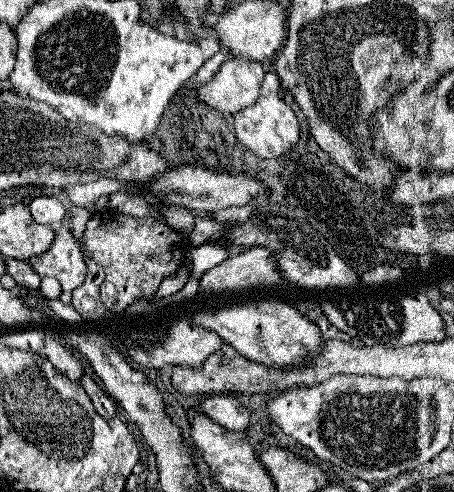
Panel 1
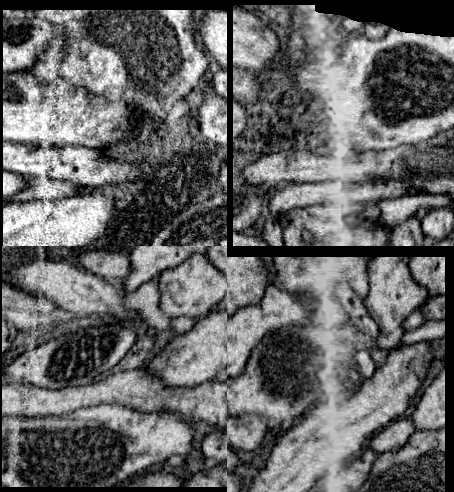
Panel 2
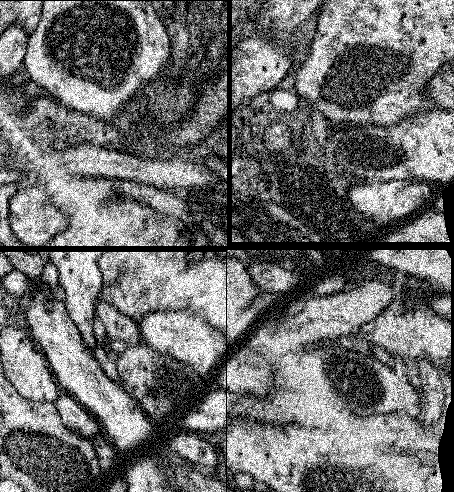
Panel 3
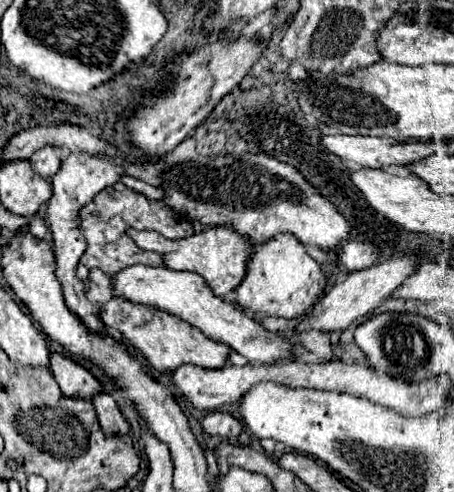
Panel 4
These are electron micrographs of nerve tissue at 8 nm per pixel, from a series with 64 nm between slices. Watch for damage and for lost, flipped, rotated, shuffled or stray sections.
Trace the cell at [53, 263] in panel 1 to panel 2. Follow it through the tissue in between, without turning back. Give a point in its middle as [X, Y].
[393, 294]

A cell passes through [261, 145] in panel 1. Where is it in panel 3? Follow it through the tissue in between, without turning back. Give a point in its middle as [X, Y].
[280, 137]

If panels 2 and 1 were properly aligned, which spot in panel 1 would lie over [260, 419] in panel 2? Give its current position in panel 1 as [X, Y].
[169, 366]

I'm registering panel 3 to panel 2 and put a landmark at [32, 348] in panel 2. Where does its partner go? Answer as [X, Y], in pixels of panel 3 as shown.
[397, 370]

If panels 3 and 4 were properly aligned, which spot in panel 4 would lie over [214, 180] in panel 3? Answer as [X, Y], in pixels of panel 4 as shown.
[205, 158]

